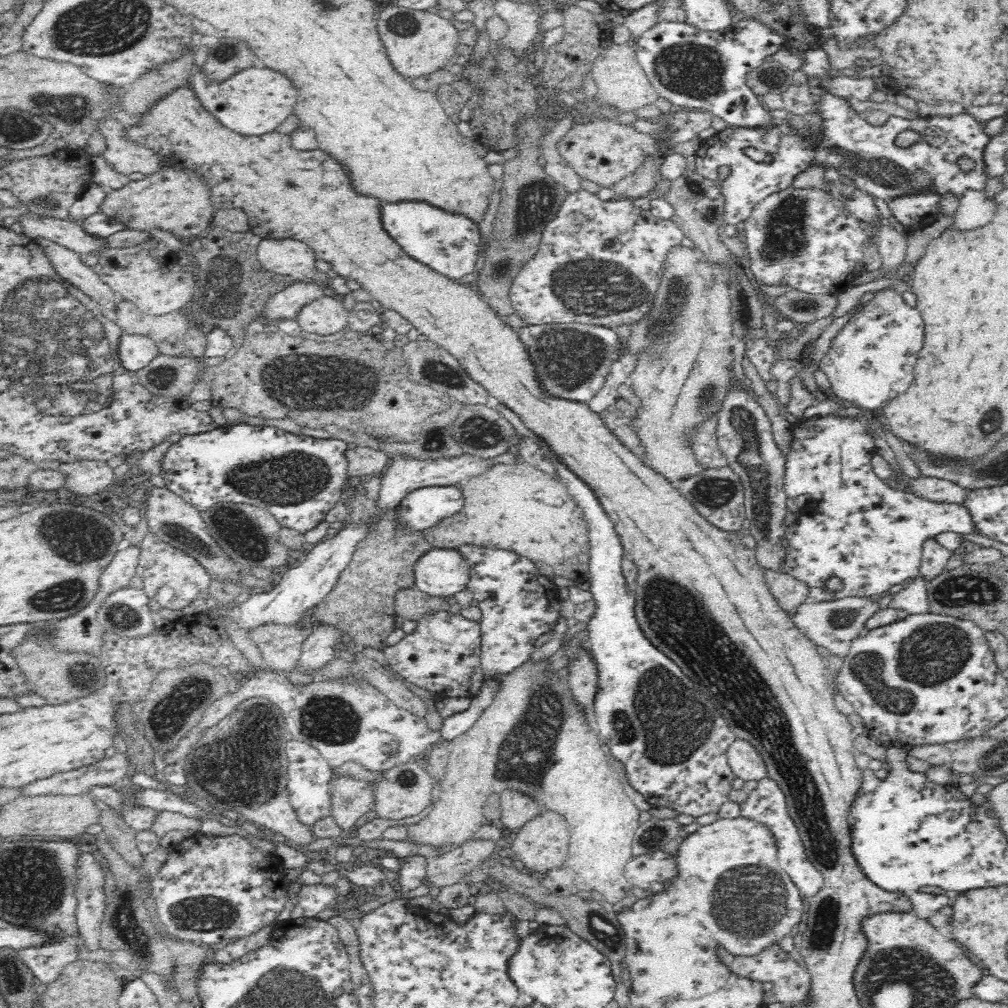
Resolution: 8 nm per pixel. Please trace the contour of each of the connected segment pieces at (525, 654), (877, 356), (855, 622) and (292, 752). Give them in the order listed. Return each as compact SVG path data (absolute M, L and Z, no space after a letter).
M466 543L465 545L462 545L457 548L457 551L469 562L471 571L470 571L470 580L468 581L467 587L472 590L474 593L474 600L478 600L479 607L481 608L481 619L479 622L481 623L481 667L484 672L484 679L486 679L486 682L484 682L483 688L478 692L478 695L471 699L470 707L467 710L464 710L463 712L454 714L453 716L450 716L449 718L444 719L444 724L442 726L442 736L443 736L443 742L450 744L452 743L454 738L460 737L461 734L464 734L466 730L469 728L472 728L474 724L480 719L480 716L486 711L486 708L490 707L490 704L494 702L498 692L502 690L502 681L505 677L508 677L509 674L512 674L516 669L520 668L522 665L525 664L526 661L530 660L532 658L532 648L534 648L534 642L536 642L536 639L539 636L542 636L544 633L548 633L553 625L557 624L557 621L559 620L560 614L556 611L556 604L560 600L557 595L558 587L554 583L553 577L545 576L543 572L538 570L538 567L536 563L533 560L530 560L529 558L526 558L522 555L519 555L518 553L515 553L511 550L502 550L502 549L496 549L491 547L484 547L484 546L476 546L474 543Z
M900 280L895 286L868 296L843 321L829 352L819 362L834 394L866 413L878 414L898 394L906 392L914 380L914 364L924 344L924 322L916 307L904 302L901 289L905 285Z
M844 597L835 601L804 601L791 616L795 625L817 646L822 646L822 652L845 657L851 649L851 644L859 636L867 633L867 620L880 610L877 601L867 597Z
M295 739L285 742L284 751L289 761L287 786L289 799L300 821L310 827L317 821L330 817L328 782L332 776L333 768L329 765L329 762L322 757L322 754L316 748Z

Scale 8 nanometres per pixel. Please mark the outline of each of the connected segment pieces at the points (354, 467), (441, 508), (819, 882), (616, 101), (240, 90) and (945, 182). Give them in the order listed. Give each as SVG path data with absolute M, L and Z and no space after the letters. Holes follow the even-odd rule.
M359 446L348 449L346 456L349 459L349 476L358 482L373 474L383 474L392 460L380 449Z
M430 486L409 492L397 510L402 522L396 530L424 530L450 517L464 506L462 491L455 486Z
M768 776L757 781L755 789L751 790L748 793L747 799L741 802L741 809L741 817L756 819L758 822L766 824L766 827L769 827L773 831L777 840L780 868L794 881L804 901L813 897L824 886L824 877L813 863L810 862L810 859L805 853L805 846L802 842L801 834L798 832L798 828L793 822L793 819L789 816L786 799L778 783Z
M610 42L603 45L600 51L601 54L592 64L591 72L592 82L598 90L600 101L610 103L615 108L622 108L624 112L635 111L646 104L656 102L658 93L637 61L632 43L616 45Z
M261 64L237 72L233 77L221 83L212 83L204 72L196 70L187 81L201 103L210 110L224 126L236 130L240 134L268 134L274 132L295 110L299 101L299 94L294 83L285 75L266 68Z
M821 46L808 48L801 54L803 64L800 67L809 81L811 93L815 97L816 134L800 136L786 120L780 121L776 129L742 129L738 127L722 130L718 125L718 132L702 142L692 158L696 170L710 180L718 181L722 194L726 196L726 208L723 223L730 229L737 223L745 222L752 215L754 206L762 199L770 197L779 190L791 186L797 174L811 166L813 162L822 167L834 167L840 175L853 181L860 190L870 192L872 197L882 200L894 200L902 196L918 196L918 194L954 194L964 198L964 192L974 190L982 192L986 182L990 179L985 173L985 148L990 135L985 131L985 122L980 122L970 113L964 112L954 116L928 116L920 120L908 120L891 116L883 125L871 125L862 115L861 109L854 103L834 96L820 83L815 76L833 75L826 52ZM903 130L917 130L923 134L923 139L908 148L896 144L897 134Z

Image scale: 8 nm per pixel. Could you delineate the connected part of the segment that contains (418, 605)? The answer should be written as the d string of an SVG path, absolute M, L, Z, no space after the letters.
M416 587L402 589L395 596L395 614L397 621L415 620L418 622L424 615L435 612L448 612L451 599L432 597Z

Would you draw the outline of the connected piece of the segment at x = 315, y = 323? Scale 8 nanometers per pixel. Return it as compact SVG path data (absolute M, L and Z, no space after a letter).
M324 295L302 306L296 319L302 331L316 335L339 332L348 324L349 303L336 295Z

